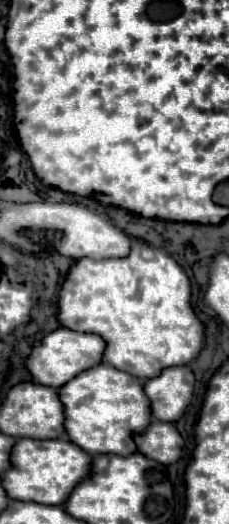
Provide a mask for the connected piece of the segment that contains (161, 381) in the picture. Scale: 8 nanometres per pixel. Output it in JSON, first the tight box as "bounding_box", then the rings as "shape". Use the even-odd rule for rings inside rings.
{"bounding_box":[143,367,195,421],"shape":[[[167,367],[157,377],[147,379],[143,389],[151,401],[151,415],[159,421],[177,421],[193,397],[193,385],[195,377],[189,367]]]}

